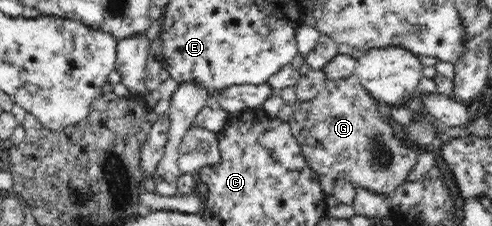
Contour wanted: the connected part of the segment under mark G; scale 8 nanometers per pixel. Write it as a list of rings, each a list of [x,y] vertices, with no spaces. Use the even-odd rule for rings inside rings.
[[[356,74],[345,79],[328,79],[325,87],[312,100],[296,102],[288,123],[299,143],[308,166],[318,175],[322,193],[332,195],[334,180],[341,176],[355,187],[361,186],[372,192],[390,194],[405,183],[406,176],[416,164],[421,150],[408,146],[398,135],[397,126],[377,111],[376,101],[362,87]]]

